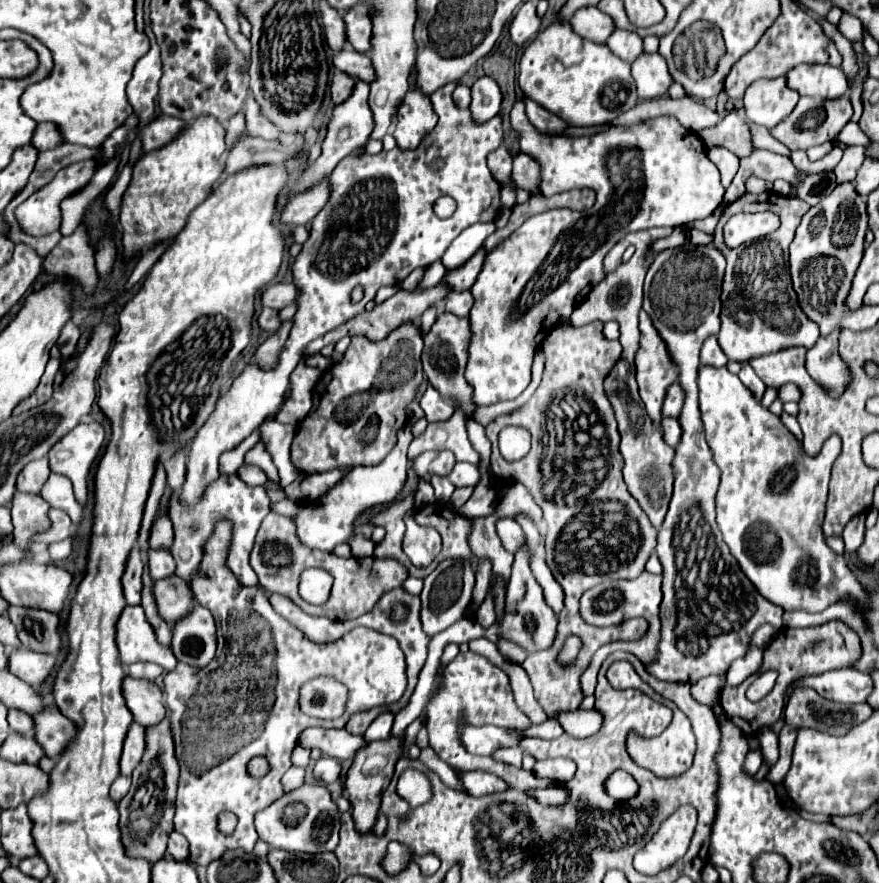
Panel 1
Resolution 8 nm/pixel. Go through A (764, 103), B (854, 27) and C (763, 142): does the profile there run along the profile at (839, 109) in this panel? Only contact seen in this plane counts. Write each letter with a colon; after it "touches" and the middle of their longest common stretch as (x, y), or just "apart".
A: touches (788, 114)
B: apart
C: touches (774, 137)

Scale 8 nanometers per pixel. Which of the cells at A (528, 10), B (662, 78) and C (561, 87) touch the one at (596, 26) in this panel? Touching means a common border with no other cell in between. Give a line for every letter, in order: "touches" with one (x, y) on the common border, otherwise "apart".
A: apart
B: apart
C: touches (583, 37)

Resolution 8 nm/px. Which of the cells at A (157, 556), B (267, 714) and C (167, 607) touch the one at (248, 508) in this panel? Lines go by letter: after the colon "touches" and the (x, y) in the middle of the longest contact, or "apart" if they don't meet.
A: touches (173, 560)
B: touches (225, 557)
C: touches (183, 579)

